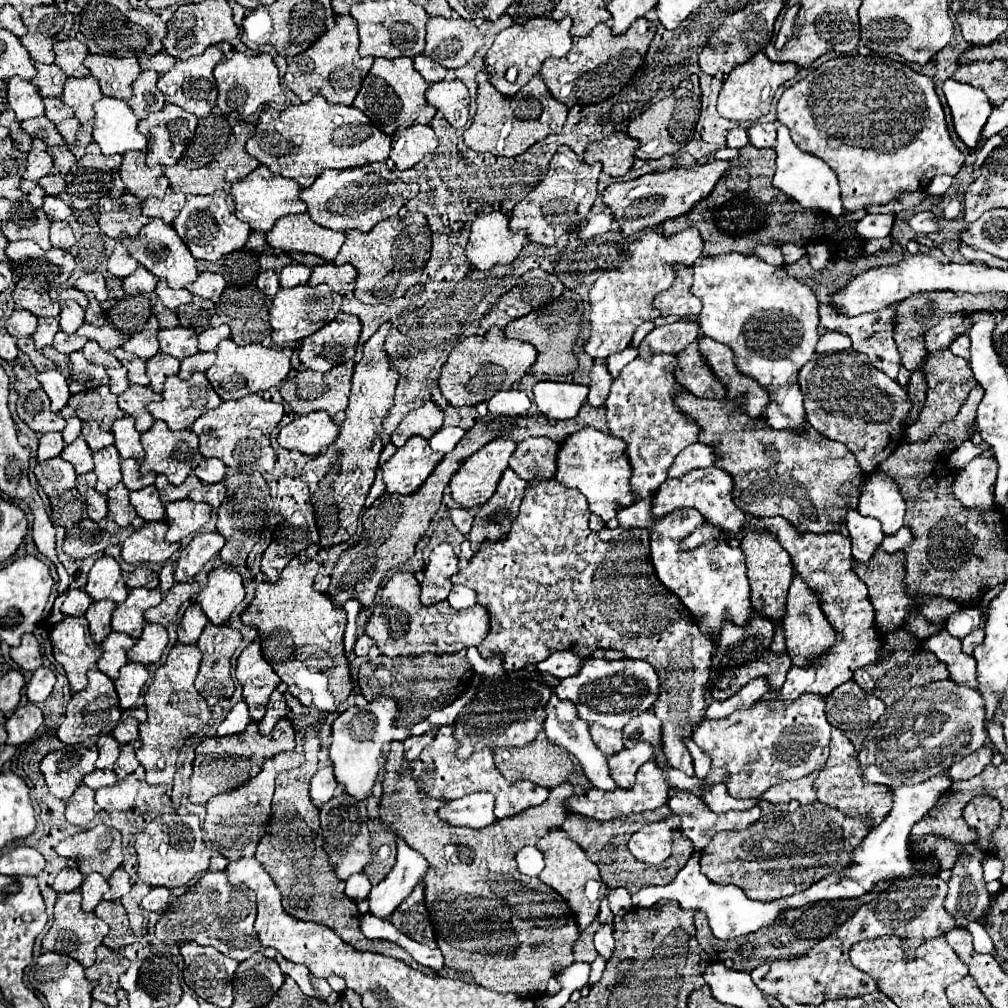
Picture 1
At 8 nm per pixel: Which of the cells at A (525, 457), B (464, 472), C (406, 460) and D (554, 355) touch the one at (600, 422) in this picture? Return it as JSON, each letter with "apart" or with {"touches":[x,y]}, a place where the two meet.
{"A":{"touches":[540,436]},"B":{"touches":[478,451]},"C":{"touches":[422,483]},"D":"apart"}

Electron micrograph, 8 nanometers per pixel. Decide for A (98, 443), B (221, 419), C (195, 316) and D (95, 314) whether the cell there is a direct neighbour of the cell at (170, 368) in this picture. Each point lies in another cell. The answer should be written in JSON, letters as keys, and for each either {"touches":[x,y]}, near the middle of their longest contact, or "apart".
{"A":"apart","B":"apart","C":"apart","D":"apart"}

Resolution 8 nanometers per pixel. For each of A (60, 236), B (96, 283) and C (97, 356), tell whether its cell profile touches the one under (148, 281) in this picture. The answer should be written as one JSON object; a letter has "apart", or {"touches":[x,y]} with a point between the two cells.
{"A":"apart","B":"apart","C":"apart"}

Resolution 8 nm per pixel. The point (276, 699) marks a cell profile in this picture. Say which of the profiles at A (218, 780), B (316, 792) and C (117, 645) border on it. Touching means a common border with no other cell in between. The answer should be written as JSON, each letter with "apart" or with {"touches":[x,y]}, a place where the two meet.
{"A":{"touches":[265,734]},"B":"apart","C":"apart"}

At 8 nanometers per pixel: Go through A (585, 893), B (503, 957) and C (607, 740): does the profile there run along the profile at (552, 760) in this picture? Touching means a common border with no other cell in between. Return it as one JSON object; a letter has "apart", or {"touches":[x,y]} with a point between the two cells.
{"A":"apart","B":{"touches":[562,783]},"C":"apart"}

